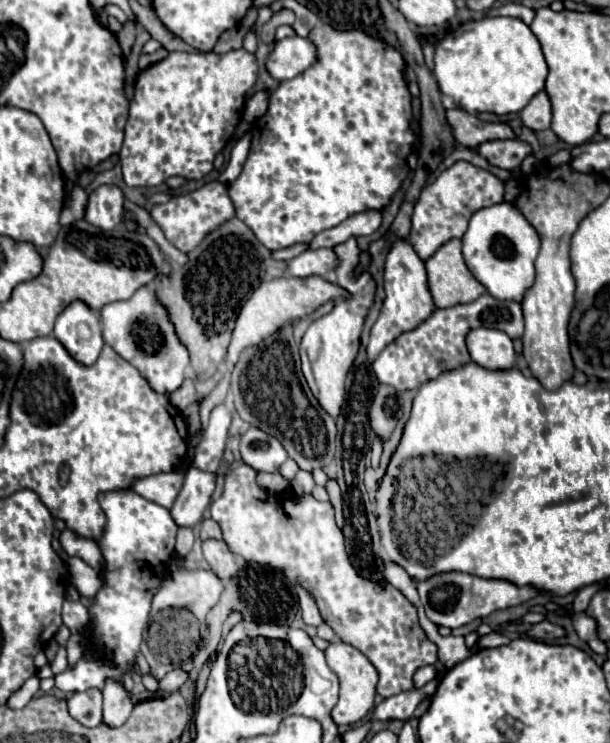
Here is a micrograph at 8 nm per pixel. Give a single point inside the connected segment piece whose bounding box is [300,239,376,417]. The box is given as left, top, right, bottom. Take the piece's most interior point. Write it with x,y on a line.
329,347

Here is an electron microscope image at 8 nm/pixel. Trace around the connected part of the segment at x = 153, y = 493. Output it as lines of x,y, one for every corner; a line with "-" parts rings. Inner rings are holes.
172,471
172,473
158,473
144,479
136,479
132,489
142,495
148,501
154,501
166,509
170,509
184,485
184,473

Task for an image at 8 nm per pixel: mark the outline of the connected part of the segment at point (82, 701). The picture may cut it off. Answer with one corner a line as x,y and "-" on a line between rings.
86,689
84,693
74,693
68,699
70,715
86,727
96,727
102,723
102,691

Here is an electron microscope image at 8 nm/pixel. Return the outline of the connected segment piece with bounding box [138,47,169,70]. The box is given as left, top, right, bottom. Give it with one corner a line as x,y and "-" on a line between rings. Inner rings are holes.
161,47
157,52
153,54
142,54
139,58
138,65
140,70
148,68
150,65
164,59
168,55
168,51

